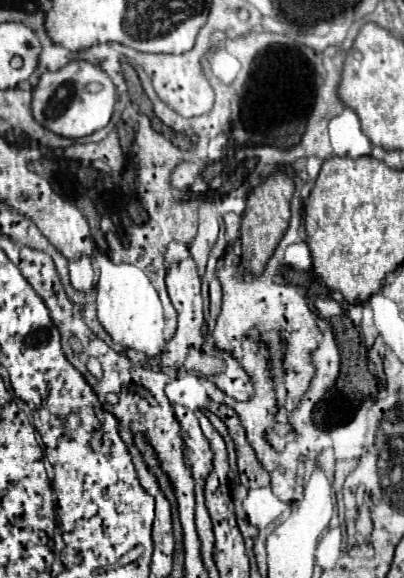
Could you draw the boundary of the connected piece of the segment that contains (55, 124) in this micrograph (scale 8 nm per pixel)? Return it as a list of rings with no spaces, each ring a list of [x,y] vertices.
[[[72,60],[56,72],[42,72],[38,84],[32,88],[32,116],[34,120],[62,136],[62,138],[82,138],[110,122],[116,104],[116,88],[106,72],[100,70],[98,64],[90,64],[84,60]]]

